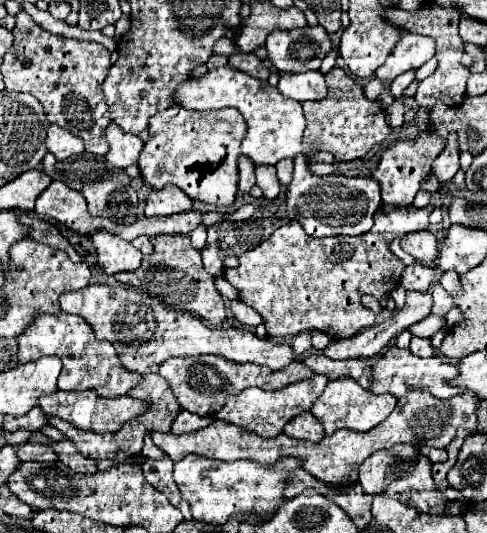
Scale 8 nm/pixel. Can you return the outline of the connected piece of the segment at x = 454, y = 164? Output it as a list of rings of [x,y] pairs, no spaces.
[[[456,134],[448,136],[448,146],[444,148],[444,152],[436,158],[436,162],[432,164],[432,172],[436,174],[436,178],[440,182],[448,182],[456,172],[458,172],[458,142],[456,142]]]

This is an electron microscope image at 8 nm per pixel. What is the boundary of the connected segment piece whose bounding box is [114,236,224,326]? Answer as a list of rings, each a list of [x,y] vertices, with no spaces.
[[[158,236],[158,238],[152,238],[152,244],[154,244],[154,252],[150,256],[144,256],[138,270],[122,272],[122,274],[116,274],[114,278],[136,290],[146,290],[146,294],[150,294],[152,298],[158,298],[158,302],[162,302],[162,306],[170,306],[172,310],[186,310],[190,314],[196,314],[196,316],[212,322],[214,326],[220,326],[224,320],[224,300],[218,294],[218,290],[214,288],[214,278],[204,270],[202,254],[192,248],[190,238],[188,236]]]

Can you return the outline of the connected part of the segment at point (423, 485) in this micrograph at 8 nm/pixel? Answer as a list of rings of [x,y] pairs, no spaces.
[[[398,444],[398,446],[392,446],[390,450],[374,452],[360,466],[358,482],[362,484],[366,494],[394,498],[426,514],[442,514],[448,502],[446,496],[436,488],[432,480],[432,462],[416,446],[410,446],[410,444]]]

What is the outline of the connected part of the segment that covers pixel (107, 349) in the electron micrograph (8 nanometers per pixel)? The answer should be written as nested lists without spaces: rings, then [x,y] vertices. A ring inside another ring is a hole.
[[[66,312],[38,314],[18,338],[18,362],[36,362],[42,356],[58,356],[62,360],[58,390],[94,388],[100,396],[116,398],[120,394],[128,394],[134,386],[138,386],[138,382],[142,382],[142,374],[122,370],[114,346],[94,338],[94,330],[90,330],[90,324],[84,318],[70,316]]]

